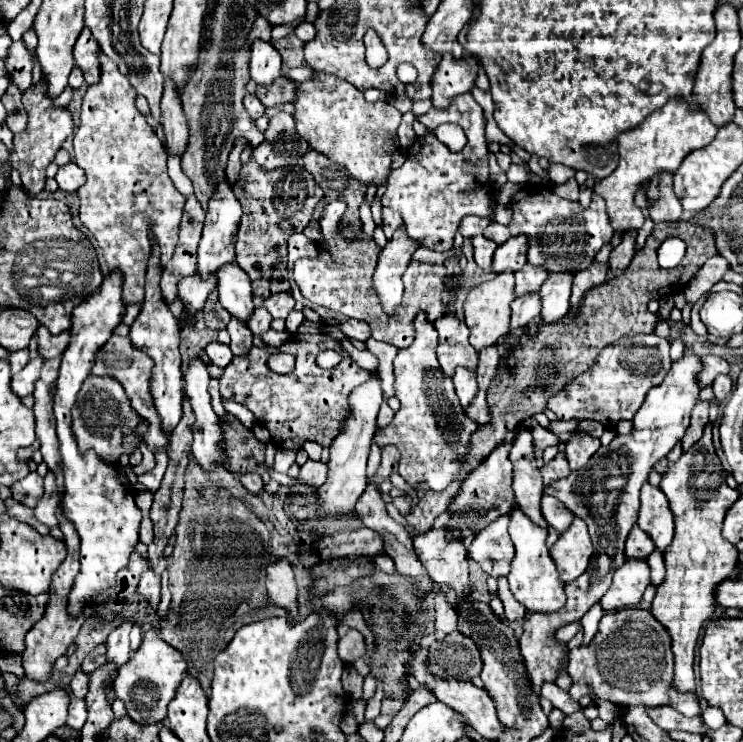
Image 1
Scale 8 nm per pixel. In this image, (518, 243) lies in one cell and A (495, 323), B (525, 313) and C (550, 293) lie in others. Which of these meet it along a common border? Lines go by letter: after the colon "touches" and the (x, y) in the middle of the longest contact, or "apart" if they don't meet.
A: touches (505, 271)
B: apart
C: apart

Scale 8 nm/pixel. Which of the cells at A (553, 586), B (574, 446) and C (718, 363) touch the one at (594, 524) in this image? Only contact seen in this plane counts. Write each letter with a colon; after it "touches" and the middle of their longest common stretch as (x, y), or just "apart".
A: touches (565, 596)
B: touches (587, 461)
C: touches (699, 372)

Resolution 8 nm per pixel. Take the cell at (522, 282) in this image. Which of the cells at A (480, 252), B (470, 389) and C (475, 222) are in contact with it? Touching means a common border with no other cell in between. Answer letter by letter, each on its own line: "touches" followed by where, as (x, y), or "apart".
A: apart
B: apart
C: apart

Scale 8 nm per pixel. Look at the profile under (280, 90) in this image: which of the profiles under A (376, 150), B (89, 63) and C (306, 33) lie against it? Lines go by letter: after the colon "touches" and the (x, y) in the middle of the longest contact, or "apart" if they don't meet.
A: touches (296, 93)
B: apart
C: apart

